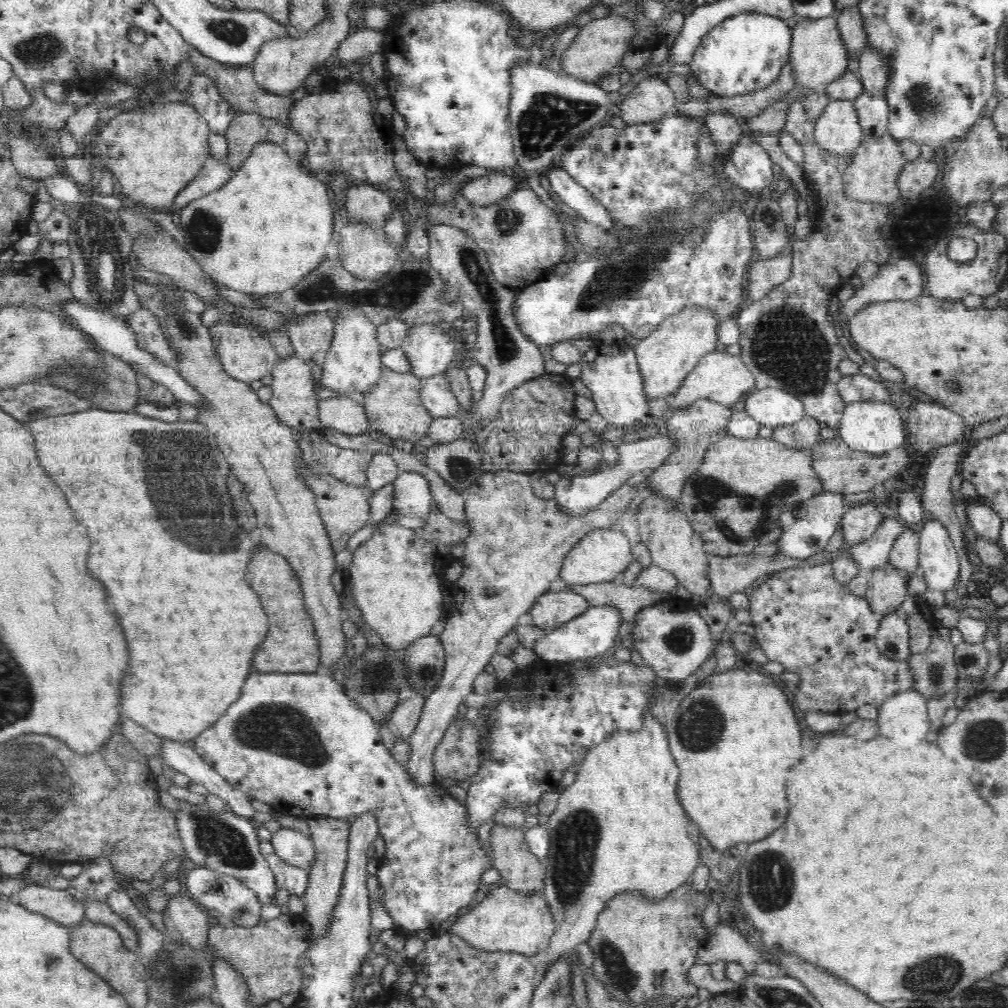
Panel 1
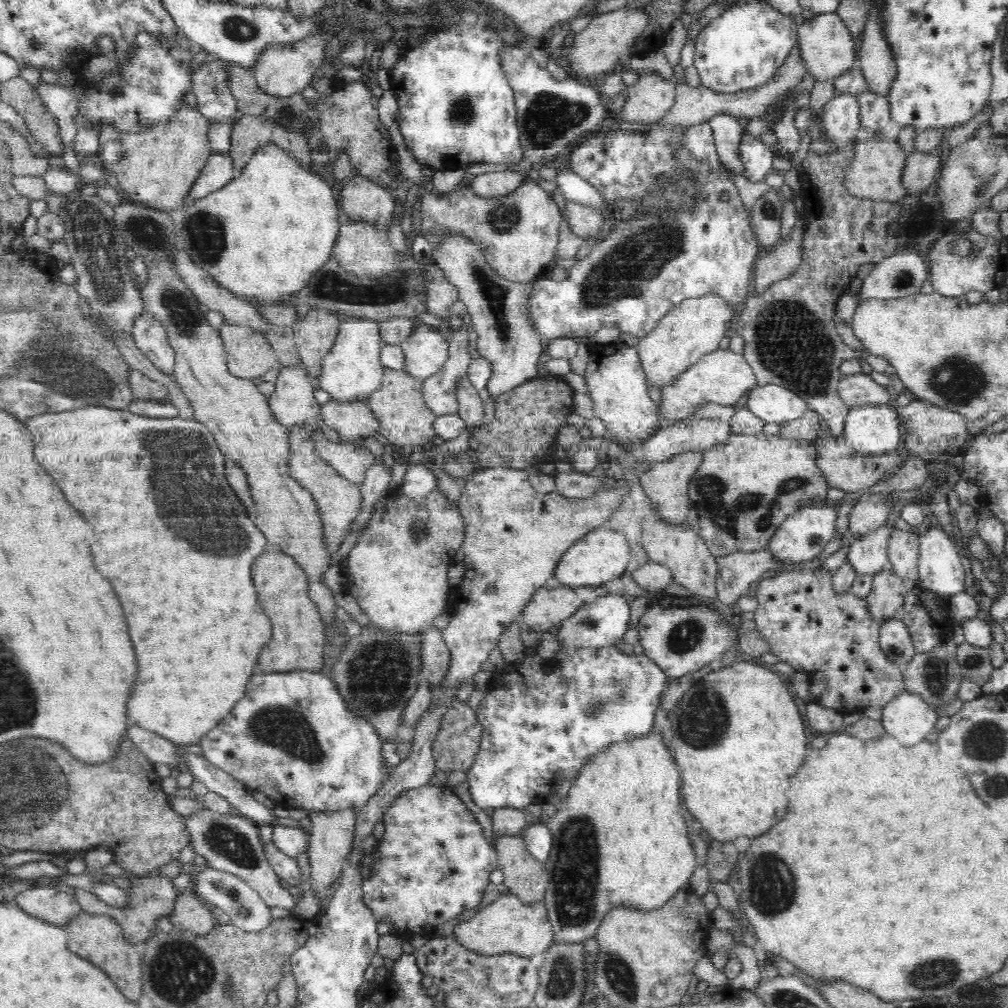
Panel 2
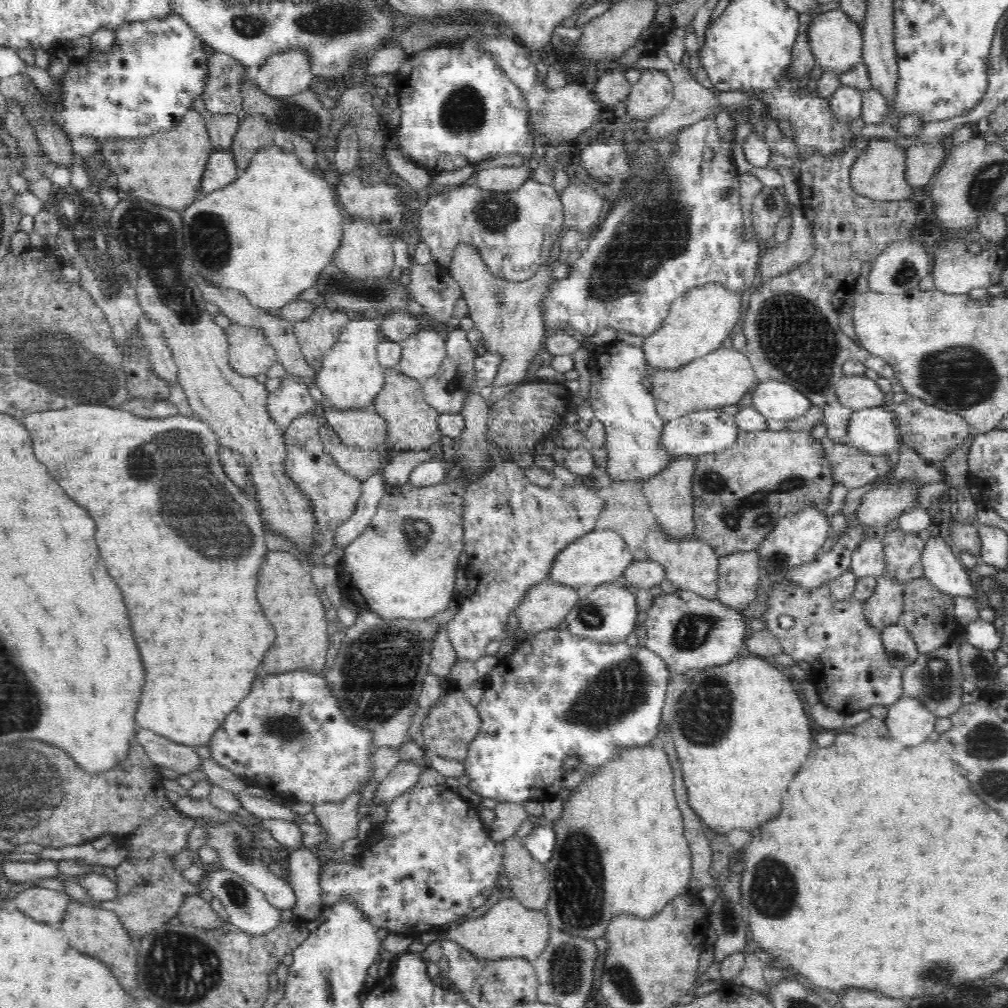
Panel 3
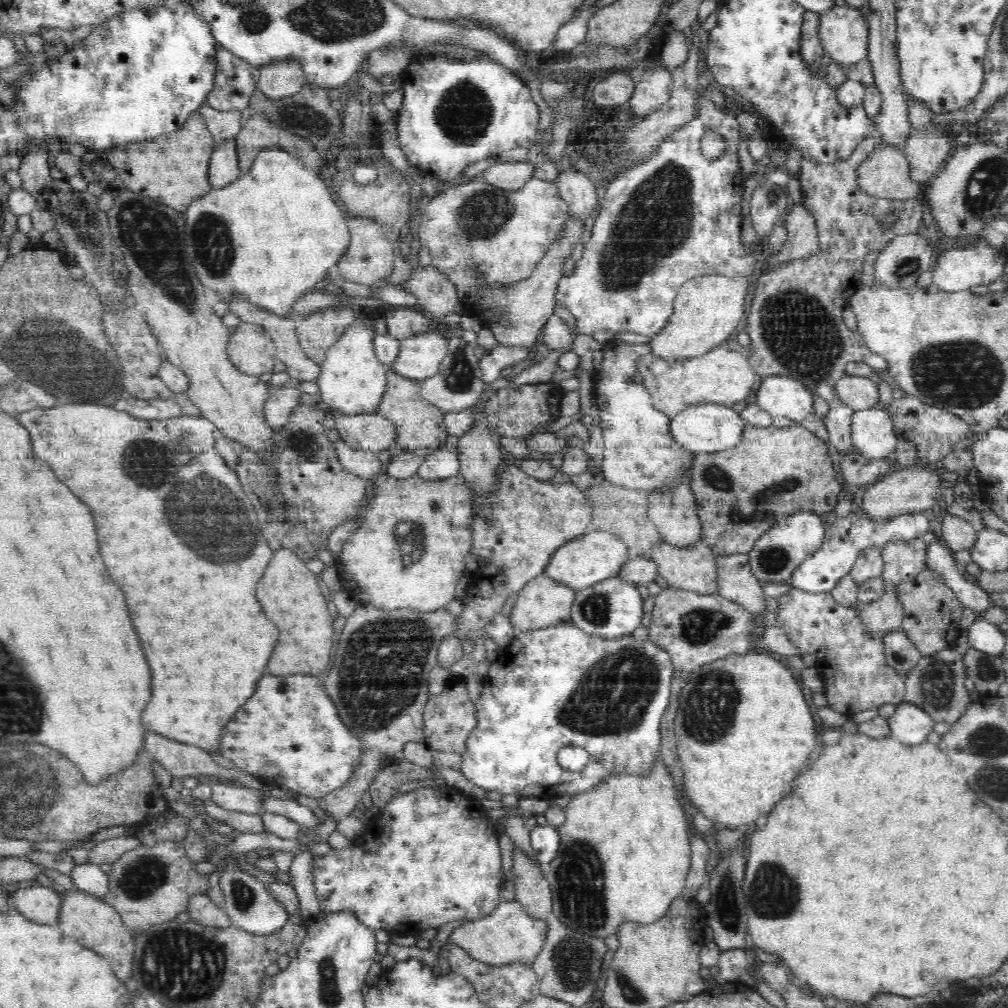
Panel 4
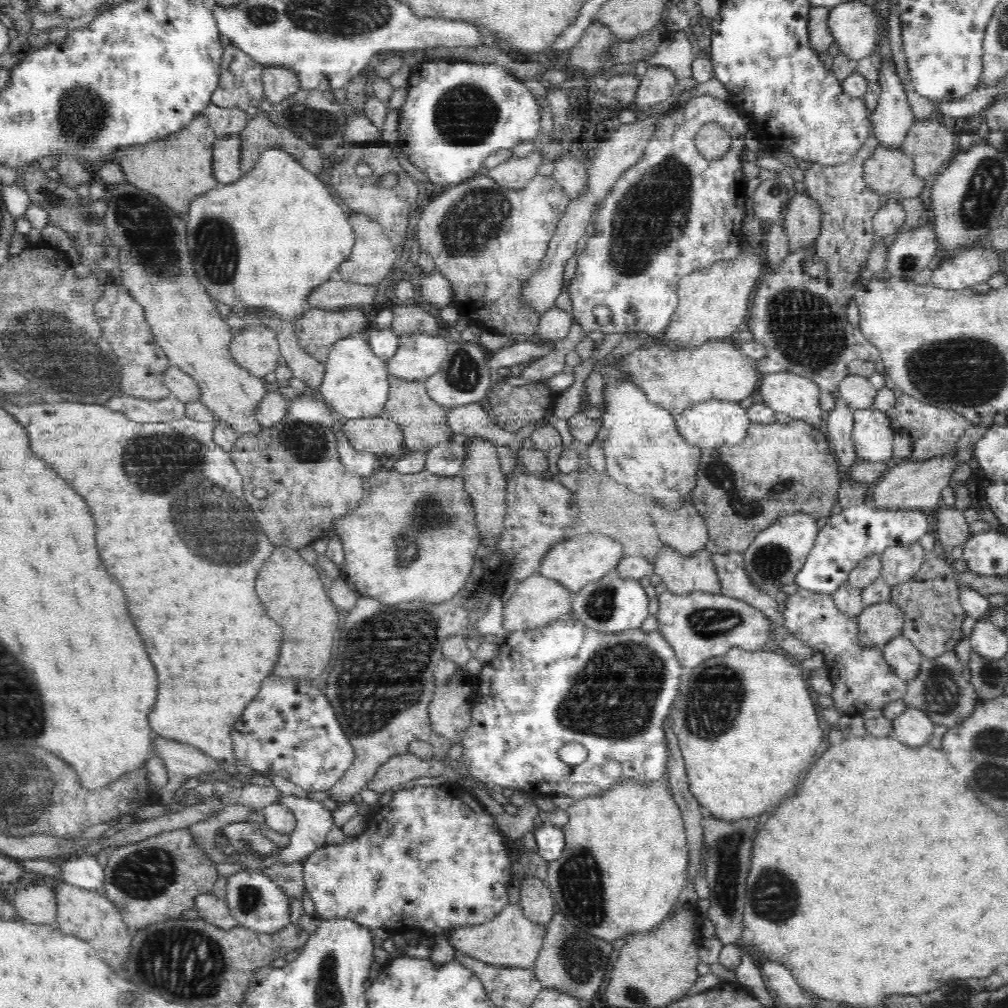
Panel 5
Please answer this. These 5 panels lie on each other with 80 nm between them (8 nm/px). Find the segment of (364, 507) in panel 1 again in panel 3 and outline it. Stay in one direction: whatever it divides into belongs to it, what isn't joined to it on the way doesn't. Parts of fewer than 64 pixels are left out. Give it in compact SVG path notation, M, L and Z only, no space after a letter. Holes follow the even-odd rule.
M301 414L286 426L283 433L283 444L286 450L286 457L283 458L283 474L286 475L287 480L291 480L291 484L297 488L297 492L302 494L309 504L315 524L311 532L313 547L306 553L306 551L298 549L298 545L292 537L277 531L270 531L270 529L265 530L266 545L270 551L291 552L308 567L321 565L322 557L335 549L336 530L340 524L344 524L355 513L358 499L361 498L361 484L363 483L357 477L344 472L337 465L333 457L329 455L328 449L324 447L319 430L320 426L314 420L314 416Z

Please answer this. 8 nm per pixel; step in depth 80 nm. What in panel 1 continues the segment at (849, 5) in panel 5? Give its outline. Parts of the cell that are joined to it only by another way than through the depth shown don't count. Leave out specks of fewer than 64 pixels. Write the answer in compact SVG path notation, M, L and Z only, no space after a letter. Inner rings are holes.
M833 14L816 20L803 19L796 23L793 27L789 65L793 70L795 84L804 86L806 90L834 82L847 68L852 68L848 47L842 39L837 24L837 15Z

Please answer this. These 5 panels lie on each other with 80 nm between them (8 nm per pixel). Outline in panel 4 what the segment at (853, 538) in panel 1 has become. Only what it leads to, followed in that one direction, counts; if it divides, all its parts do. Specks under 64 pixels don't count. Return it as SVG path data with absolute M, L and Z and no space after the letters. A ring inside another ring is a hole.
M895 467L892 471L866 487L860 498L861 507L872 516L874 520L882 520L883 517L898 516L899 513L913 513L925 511L934 504L934 496L940 486L940 478L926 470Z

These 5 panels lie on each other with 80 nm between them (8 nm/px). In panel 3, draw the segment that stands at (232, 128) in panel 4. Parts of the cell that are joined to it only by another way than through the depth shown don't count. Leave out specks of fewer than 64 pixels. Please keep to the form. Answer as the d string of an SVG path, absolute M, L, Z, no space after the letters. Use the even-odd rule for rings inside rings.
M201 95L198 98L194 98L190 108L200 112L205 117L207 132L210 136L213 149L229 151L234 136L240 126L238 116L234 114L222 115L208 112Z

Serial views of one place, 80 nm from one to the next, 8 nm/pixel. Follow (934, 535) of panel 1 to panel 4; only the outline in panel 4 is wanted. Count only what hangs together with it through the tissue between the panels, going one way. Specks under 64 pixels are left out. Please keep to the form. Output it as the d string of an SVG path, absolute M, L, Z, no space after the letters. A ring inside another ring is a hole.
M935 540L927 546L925 559L927 568L933 569L933 572L941 576L941 580L949 585L964 607L981 614L989 608L988 592L969 578L942 540Z

